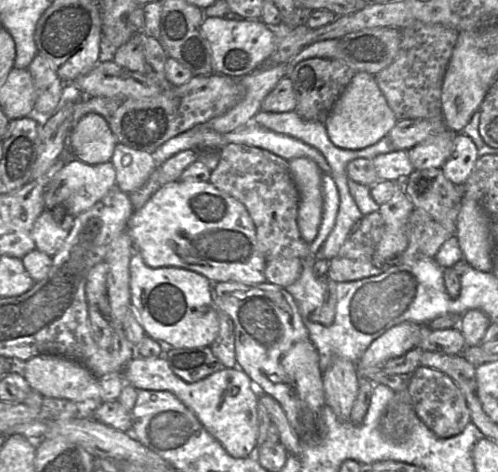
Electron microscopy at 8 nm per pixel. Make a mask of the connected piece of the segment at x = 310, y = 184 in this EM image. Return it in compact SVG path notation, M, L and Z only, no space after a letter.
M304 157L290 160L288 166L299 194L298 229L302 239L311 243L318 234L322 220L323 173L313 160Z

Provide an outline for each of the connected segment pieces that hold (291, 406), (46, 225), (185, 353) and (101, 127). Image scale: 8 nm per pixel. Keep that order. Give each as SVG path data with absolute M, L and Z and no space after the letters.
M218 282L211 291L213 301L226 313L234 325L236 367L242 369L259 392L273 397L283 408L287 419L302 443L316 444L323 432L322 411L325 394L319 365L319 354L303 323L292 295L283 287L264 282L246 285L237 282Z
M44 210L32 228L35 249L50 257L54 256L62 248L73 221L74 217L69 214L56 219L50 210Z
M165 342L159 343L171 370L186 383L198 382L223 367L210 347L173 348Z
M95 113L82 117L68 136L68 151L88 165L110 162L117 140L106 120Z

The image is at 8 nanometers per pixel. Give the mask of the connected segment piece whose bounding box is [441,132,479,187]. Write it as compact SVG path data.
M460 132L454 139L452 155L441 169L448 180L458 187L463 187L478 158L478 150L473 140Z

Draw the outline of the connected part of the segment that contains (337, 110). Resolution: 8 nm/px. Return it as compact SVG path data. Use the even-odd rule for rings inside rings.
M355 72L324 121L331 142L347 150L363 149L386 137L397 123L374 75Z

